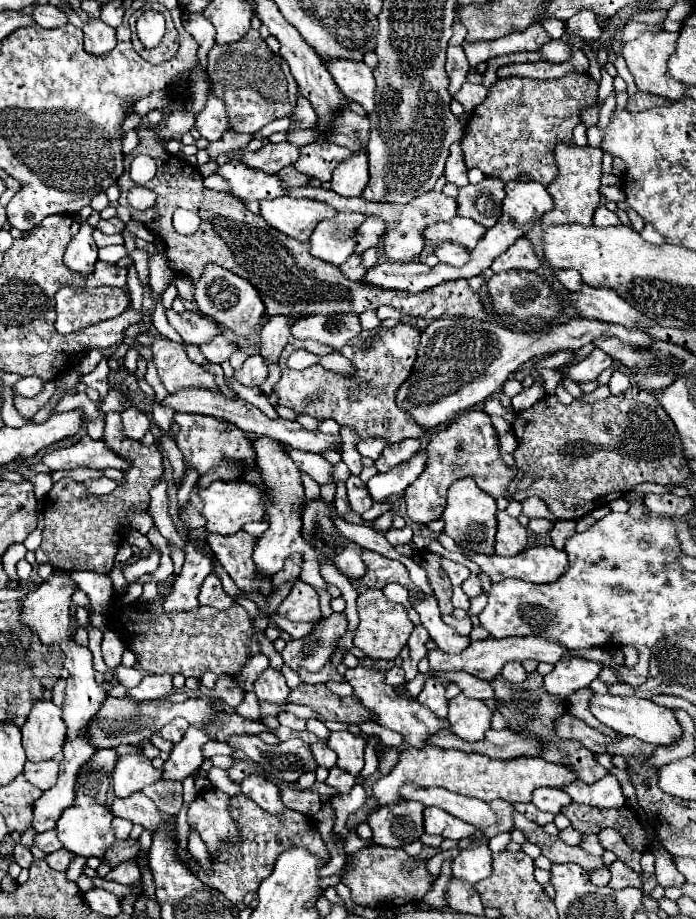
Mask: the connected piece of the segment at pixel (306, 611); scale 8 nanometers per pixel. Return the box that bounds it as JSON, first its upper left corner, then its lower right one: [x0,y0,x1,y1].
[278,581,320,621]

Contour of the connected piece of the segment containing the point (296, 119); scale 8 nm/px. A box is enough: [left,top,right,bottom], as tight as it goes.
[290,95,316,129]

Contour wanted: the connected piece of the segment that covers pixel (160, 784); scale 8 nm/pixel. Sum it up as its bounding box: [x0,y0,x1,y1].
[142,781,182,815]

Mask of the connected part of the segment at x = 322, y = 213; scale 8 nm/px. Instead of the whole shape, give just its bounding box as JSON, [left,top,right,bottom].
[260,199,336,241]

